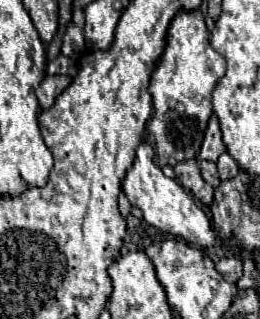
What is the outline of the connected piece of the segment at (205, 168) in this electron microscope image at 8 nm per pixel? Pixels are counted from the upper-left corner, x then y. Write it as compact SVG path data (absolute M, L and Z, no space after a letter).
M200 159L200 173L202 173L204 181L208 181L212 187L218 187L218 185L220 185L220 177L218 177L218 169L216 169L216 163Z

